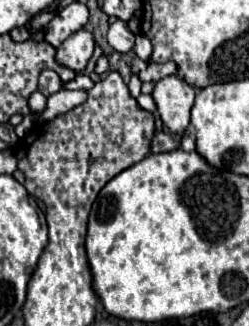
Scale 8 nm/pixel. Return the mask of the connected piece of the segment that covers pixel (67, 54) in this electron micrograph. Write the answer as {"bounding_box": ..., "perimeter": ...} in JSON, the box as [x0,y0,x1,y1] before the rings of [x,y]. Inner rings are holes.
{"bounding_box":[57,30,95,72],"perimeter":[[[77,30],[57,48],[57,60],[59,60],[59,64],[71,68],[73,72],[81,72],[81,70],[85,70],[91,54],[93,54],[93,48],[95,48],[93,32]]]}

